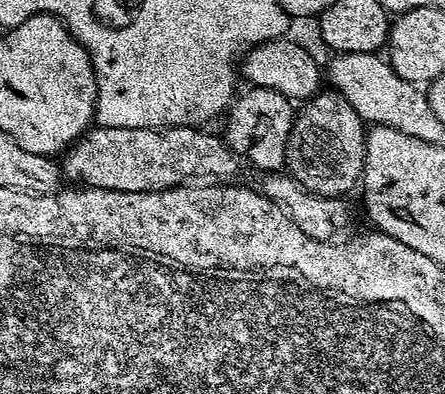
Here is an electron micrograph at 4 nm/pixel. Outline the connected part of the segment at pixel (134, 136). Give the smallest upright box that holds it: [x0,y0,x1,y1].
[61,125,238,192]

